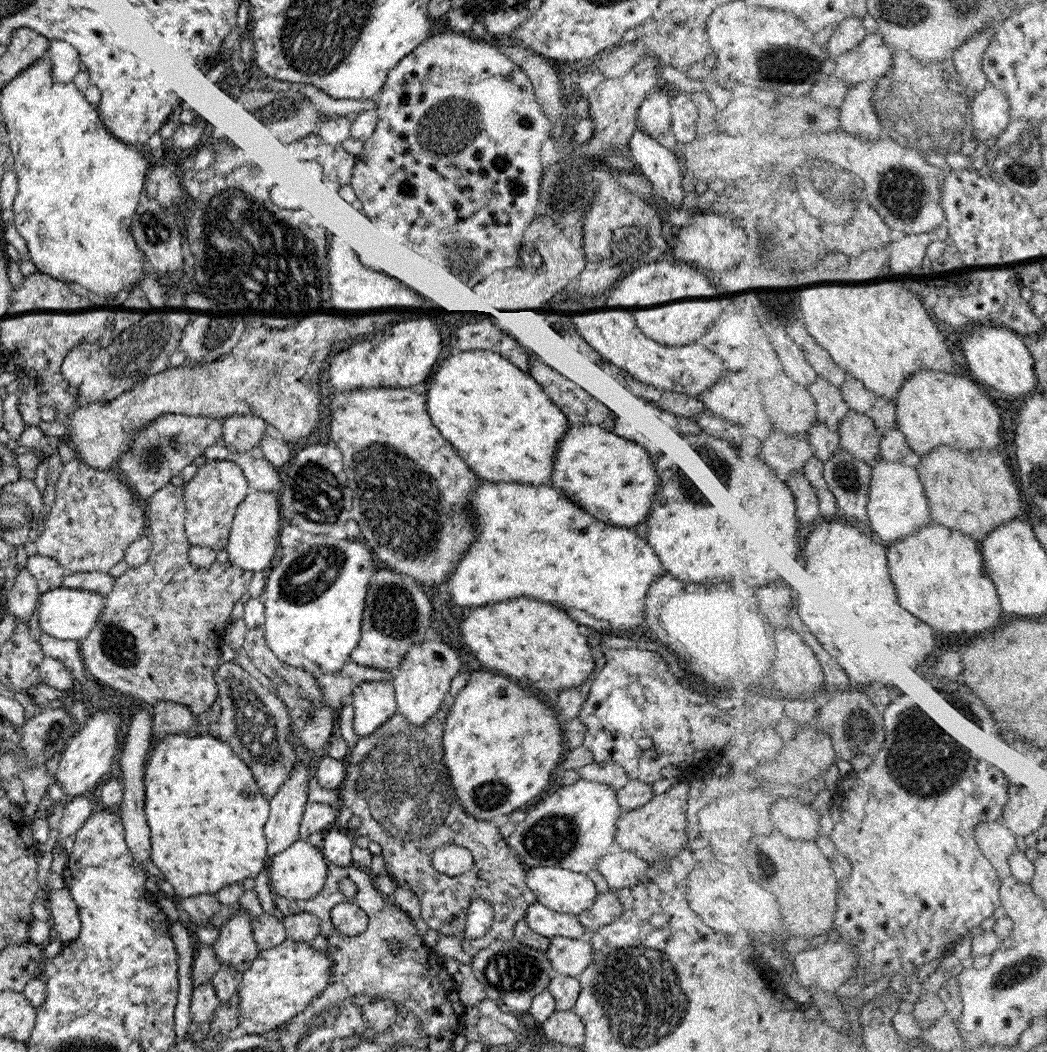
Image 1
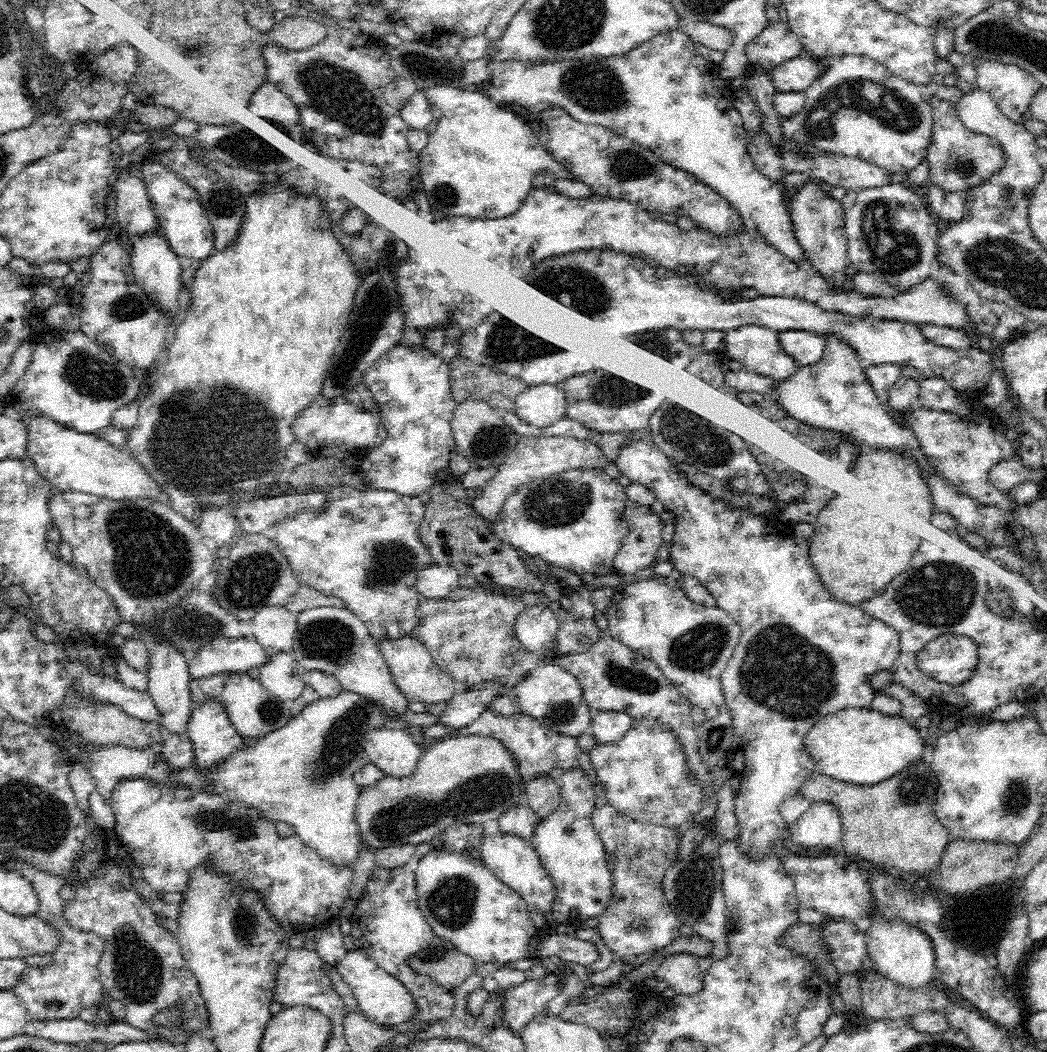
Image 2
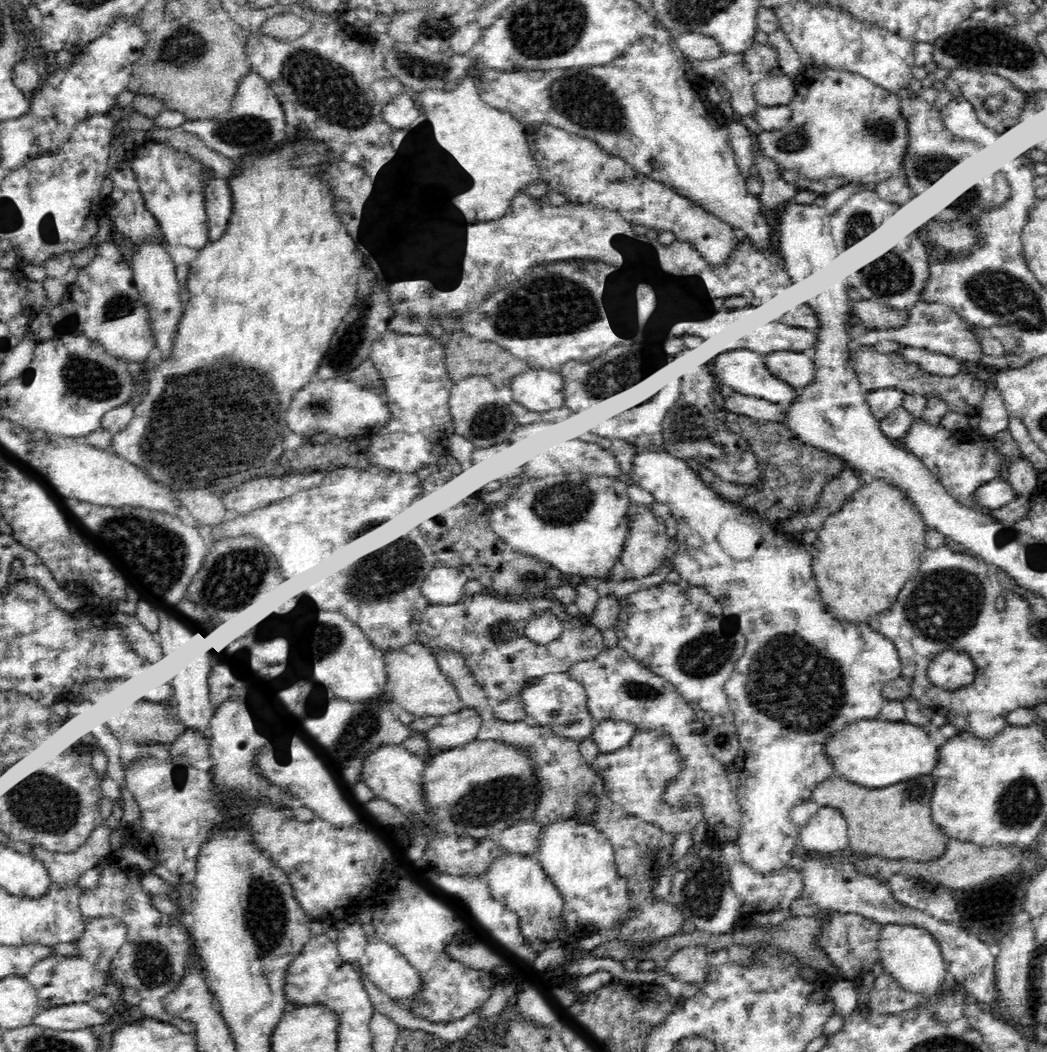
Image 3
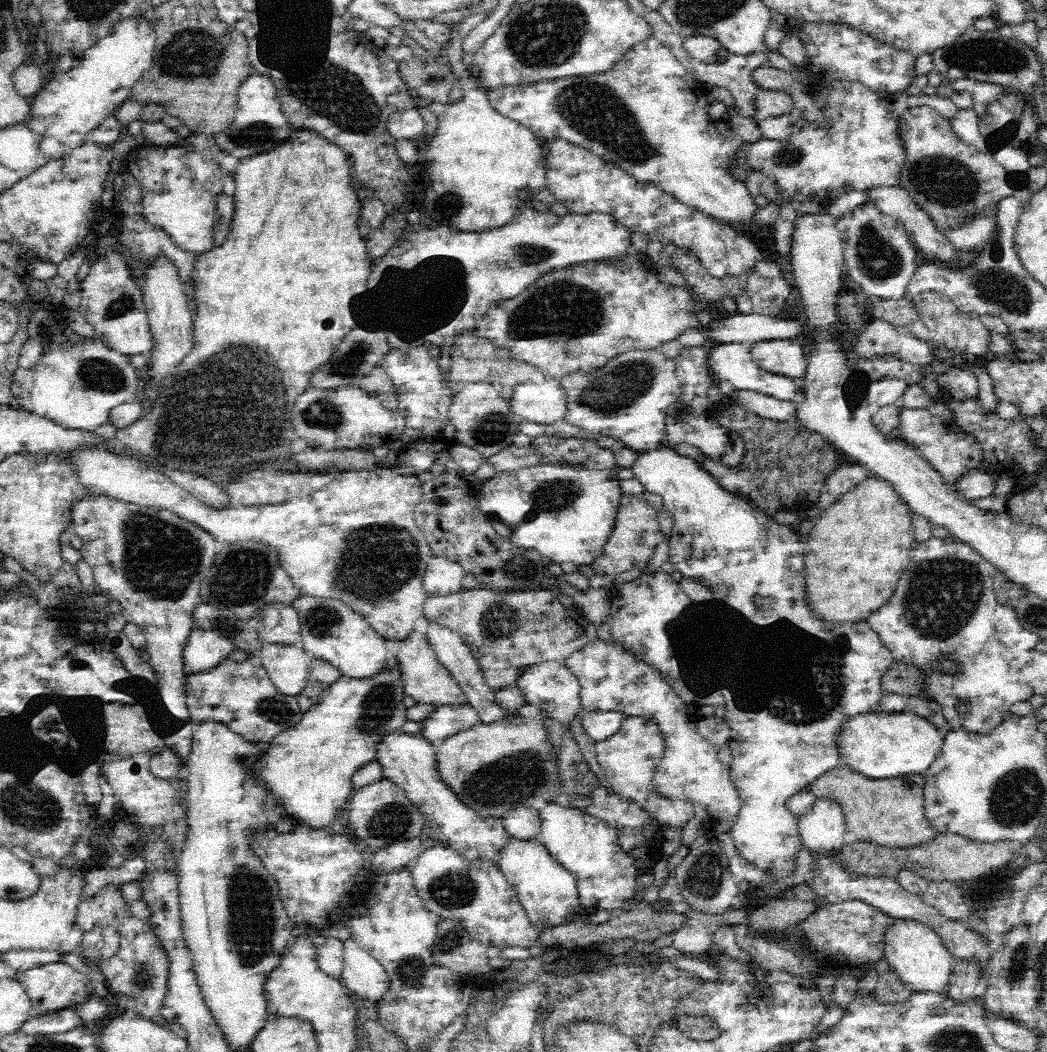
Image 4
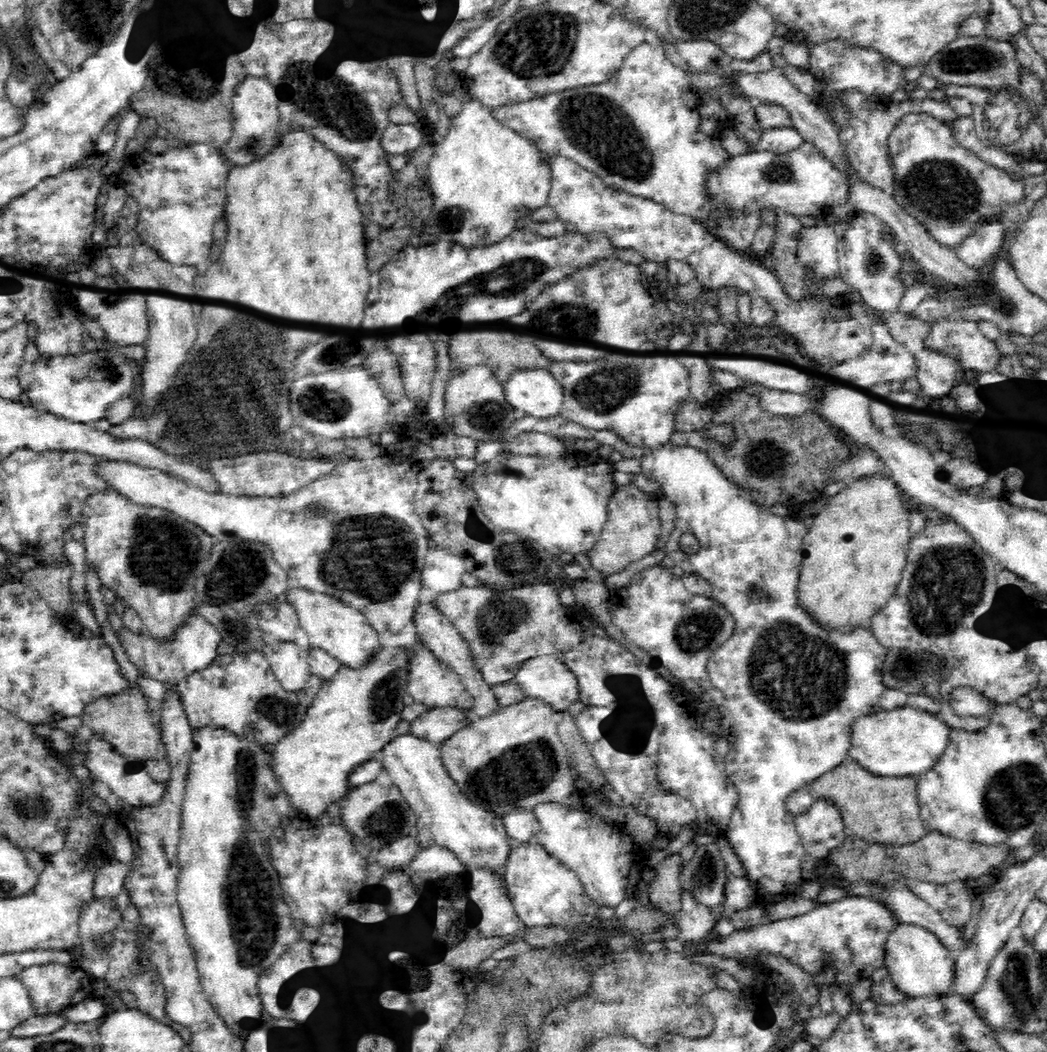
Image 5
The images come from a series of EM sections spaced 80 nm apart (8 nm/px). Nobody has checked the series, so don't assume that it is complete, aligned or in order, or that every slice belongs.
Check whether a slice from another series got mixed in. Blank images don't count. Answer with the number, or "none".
1

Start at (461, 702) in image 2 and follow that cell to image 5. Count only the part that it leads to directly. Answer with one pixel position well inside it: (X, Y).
(435, 726)

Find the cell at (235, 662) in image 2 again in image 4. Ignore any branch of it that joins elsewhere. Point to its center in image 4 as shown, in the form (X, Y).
(205, 650)

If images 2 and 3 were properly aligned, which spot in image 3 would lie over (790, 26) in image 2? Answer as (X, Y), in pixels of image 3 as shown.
(775, 36)

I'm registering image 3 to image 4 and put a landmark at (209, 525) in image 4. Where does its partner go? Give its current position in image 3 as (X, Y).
(195, 530)

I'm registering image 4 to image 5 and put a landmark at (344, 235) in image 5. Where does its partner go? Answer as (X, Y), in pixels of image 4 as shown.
(346, 220)

